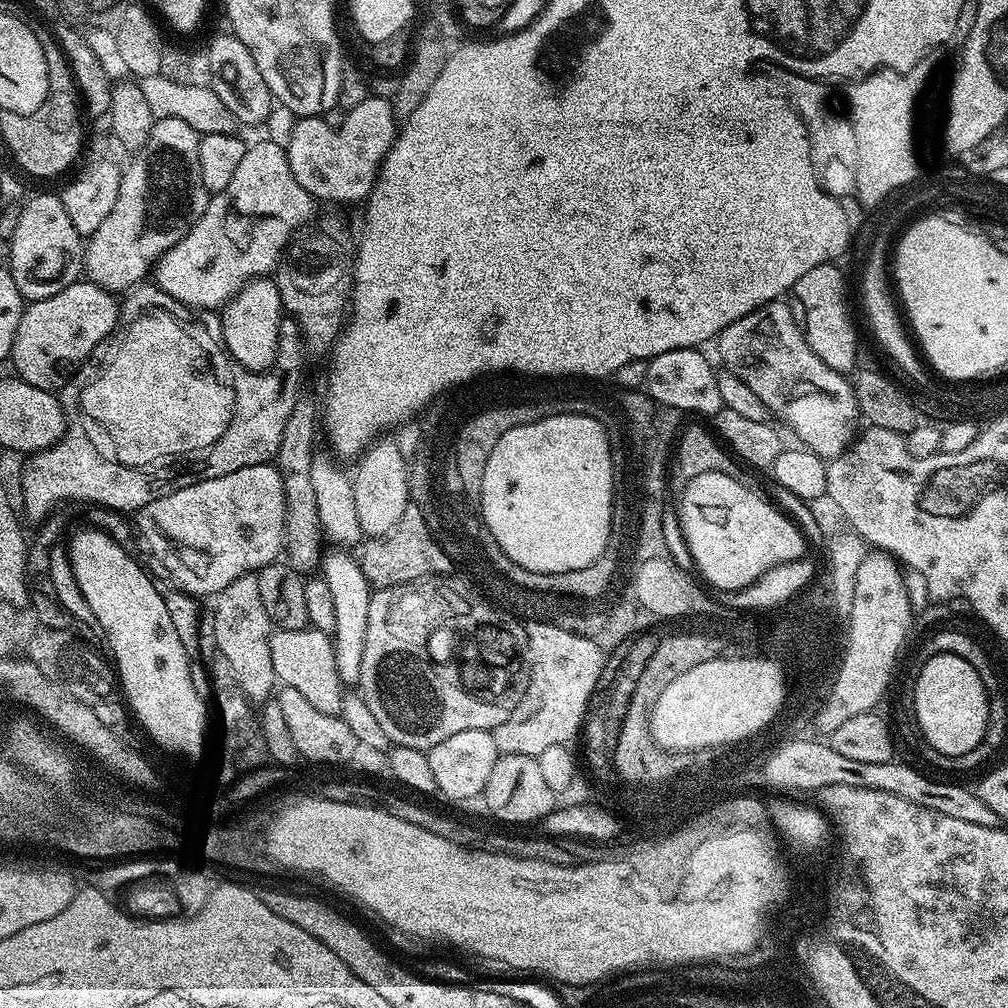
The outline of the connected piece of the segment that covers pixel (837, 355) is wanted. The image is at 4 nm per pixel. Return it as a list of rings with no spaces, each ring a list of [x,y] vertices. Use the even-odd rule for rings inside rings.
[[[835,263],[814,266],[798,282],[794,282],[790,293],[790,303],[794,318],[804,330],[810,350],[830,366],[830,370],[848,374],[857,367],[856,328],[852,325],[852,316],[848,313],[848,304],[844,301],[844,276],[836,269]]]

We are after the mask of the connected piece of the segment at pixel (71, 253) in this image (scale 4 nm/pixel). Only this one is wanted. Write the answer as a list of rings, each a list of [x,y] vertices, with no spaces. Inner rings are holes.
[[[44,192],[23,201],[18,228],[14,230],[6,259],[14,282],[25,301],[50,298],[58,290],[77,283],[84,272],[85,241],[74,230],[59,196]]]

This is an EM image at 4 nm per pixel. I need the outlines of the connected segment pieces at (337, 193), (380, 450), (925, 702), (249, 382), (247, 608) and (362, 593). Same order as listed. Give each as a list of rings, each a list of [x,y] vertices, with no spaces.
[[[385,106],[380,112],[380,120],[372,116],[363,116],[360,110],[349,111],[348,117],[340,128],[328,126],[319,116],[299,117],[295,121],[292,133],[286,139],[290,174],[298,178],[298,186],[306,190],[317,202],[329,200],[332,204],[348,204],[351,200],[367,201],[368,194],[376,178],[378,165],[384,161],[384,153],[392,148],[398,131],[398,117],[391,107]]]
[[[380,438],[375,441],[359,457],[360,465],[356,474],[351,477],[354,503],[358,512],[358,522],[361,524],[363,535],[368,538],[389,536],[398,526],[406,506],[410,502],[408,491],[409,470],[401,463],[405,453],[396,444]]]
[[[958,654],[929,656],[923,663],[920,673],[914,676],[913,704],[924,739],[944,755],[962,755],[974,750],[983,741],[988,726],[989,695],[978,670]]]
[[[281,317],[279,324],[276,363],[266,372],[243,371],[233,377],[234,410],[221,438],[207,449],[203,477],[224,477],[245,466],[269,463],[280,448],[282,432],[290,412],[300,399],[300,378],[304,368],[306,350],[296,320]]]
[[[249,574],[230,582],[226,590],[216,593],[214,603],[216,606],[211,611],[214,616],[217,653],[224,656],[226,662],[230,662],[230,670],[236,675],[236,684],[244,691],[249,704],[260,706],[271,701],[278,688],[274,662],[270,658],[274,625],[259,593],[258,576]]]
[[[332,550],[322,560],[322,577],[329,584],[331,597],[334,598],[335,621],[337,622],[334,643],[336,646],[336,665],[341,681],[348,686],[360,683],[362,654],[366,646],[366,622],[370,614],[370,585],[362,574],[360,561],[355,555],[344,550]]]

